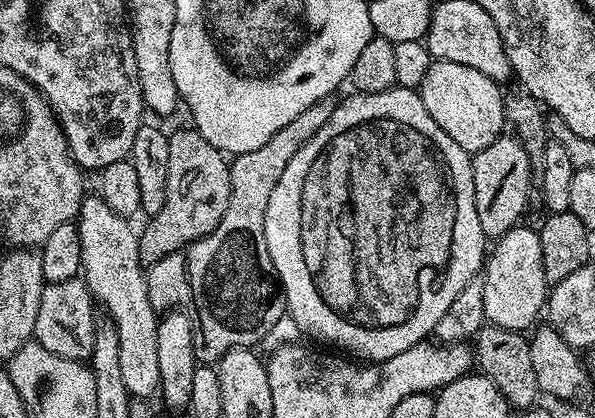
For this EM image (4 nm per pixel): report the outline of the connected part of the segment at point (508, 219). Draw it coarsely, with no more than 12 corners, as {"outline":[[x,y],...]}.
{"outline":[[515,135],[471,157],[485,237],[521,223],[534,165]]}

